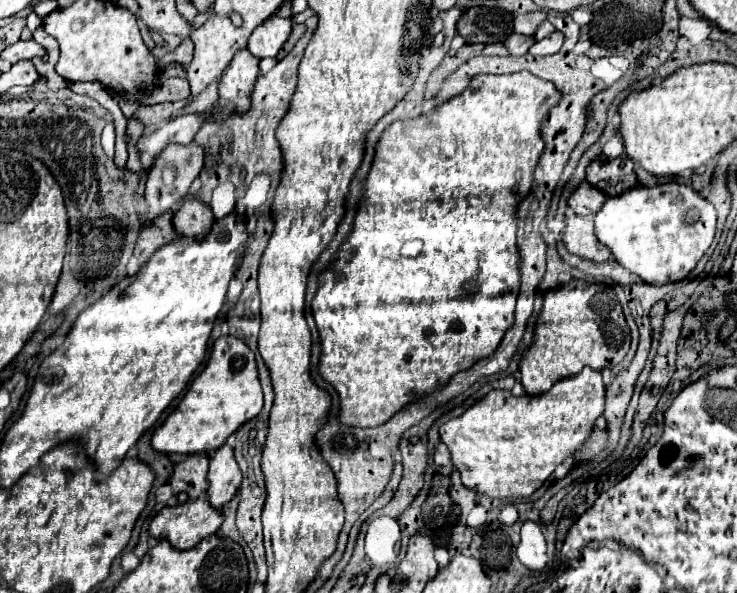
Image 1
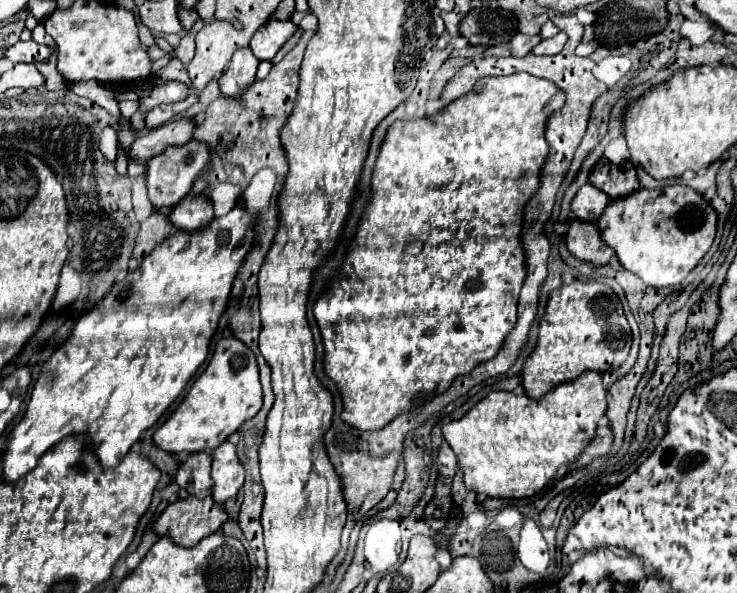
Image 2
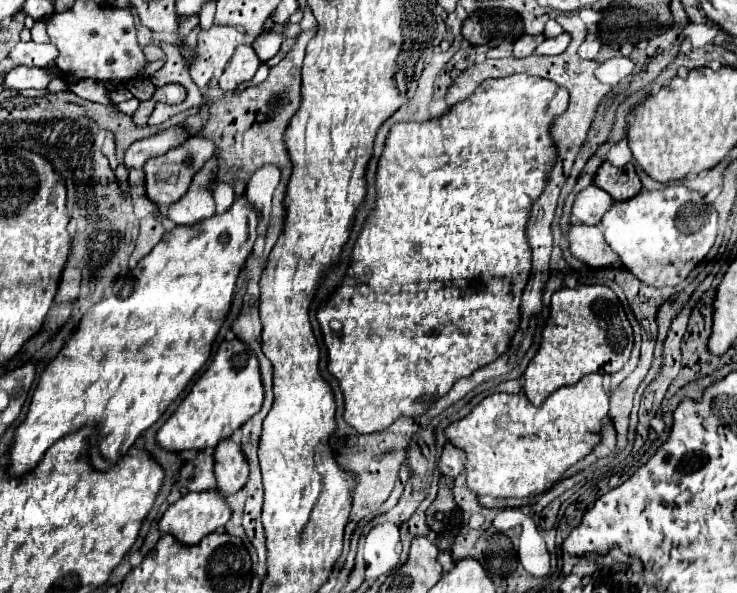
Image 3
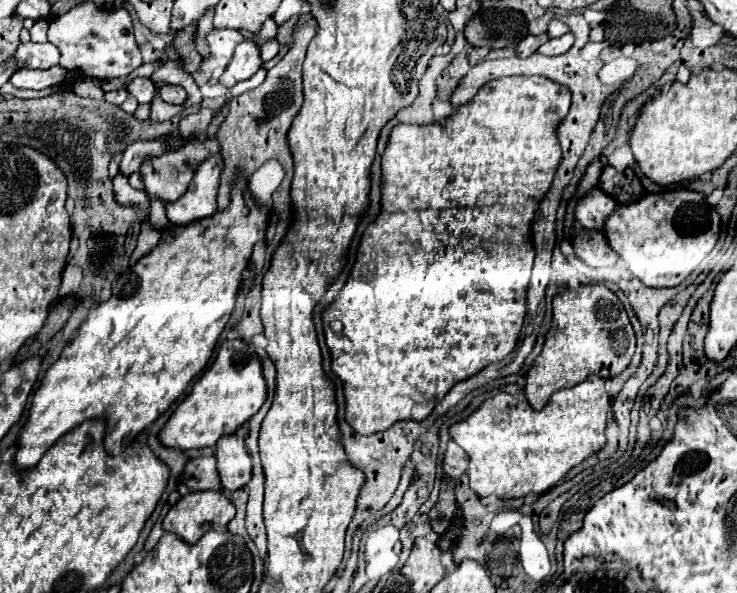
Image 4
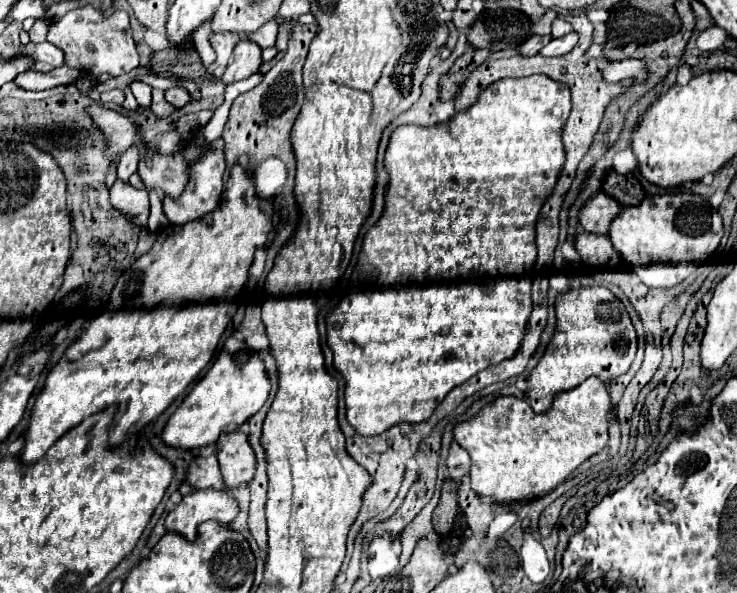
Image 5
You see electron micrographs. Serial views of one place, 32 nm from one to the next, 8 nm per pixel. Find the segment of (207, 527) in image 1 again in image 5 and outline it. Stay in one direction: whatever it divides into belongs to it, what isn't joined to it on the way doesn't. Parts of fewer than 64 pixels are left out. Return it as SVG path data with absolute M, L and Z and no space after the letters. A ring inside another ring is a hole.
M204 490L190 492L182 498L182 502L168 512L164 526L168 532L176 532L186 540L196 540L198 526L206 520L216 520L222 526L228 526L238 512L238 504L232 502L228 492Z

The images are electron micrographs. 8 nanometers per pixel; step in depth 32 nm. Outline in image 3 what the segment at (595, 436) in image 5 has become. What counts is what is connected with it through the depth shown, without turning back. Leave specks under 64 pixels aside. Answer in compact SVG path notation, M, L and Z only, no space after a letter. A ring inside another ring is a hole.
M588 374L574 386L558 388L540 406L534 406L524 394L490 394L468 416L448 424L444 434L448 442L464 450L466 484L472 492L494 498L526 498L530 494L542 494L550 490L550 486L560 480L568 466L584 458L596 446L604 416L608 416L608 394L602 386L602 376Z

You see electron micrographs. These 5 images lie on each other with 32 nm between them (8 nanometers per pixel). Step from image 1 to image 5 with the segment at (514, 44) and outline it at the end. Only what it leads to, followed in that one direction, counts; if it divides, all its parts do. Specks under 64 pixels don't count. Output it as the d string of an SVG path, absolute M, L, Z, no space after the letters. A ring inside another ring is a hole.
M530 36L524 44L520 44L520 54L522 56L534 56L540 52L544 44L548 44L552 38L550 36Z

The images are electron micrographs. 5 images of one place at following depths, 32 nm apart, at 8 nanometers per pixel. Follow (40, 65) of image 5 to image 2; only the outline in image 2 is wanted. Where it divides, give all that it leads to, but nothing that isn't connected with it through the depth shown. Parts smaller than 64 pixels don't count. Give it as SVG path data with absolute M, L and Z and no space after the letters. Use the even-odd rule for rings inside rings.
M28 40L28 42L16 42L14 46L10 46L6 52L4 52L4 58L8 58L12 64L18 64L18 62L46 62L52 54L52 48L48 46L42 46L42 44L36 44L34 40Z

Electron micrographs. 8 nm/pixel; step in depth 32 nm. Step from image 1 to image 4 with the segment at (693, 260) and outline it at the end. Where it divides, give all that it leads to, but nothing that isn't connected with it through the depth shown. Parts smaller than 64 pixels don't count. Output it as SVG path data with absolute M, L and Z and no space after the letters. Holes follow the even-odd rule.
M688 188L676 190L660 190L660 192L644 192L638 200L628 204L618 204L612 214L604 220L604 236L614 252L630 266L630 270L652 288L668 288L678 286L686 278L686 254L708 254L720 236L720 216L714 206L706 204L700 192L692 192Z

